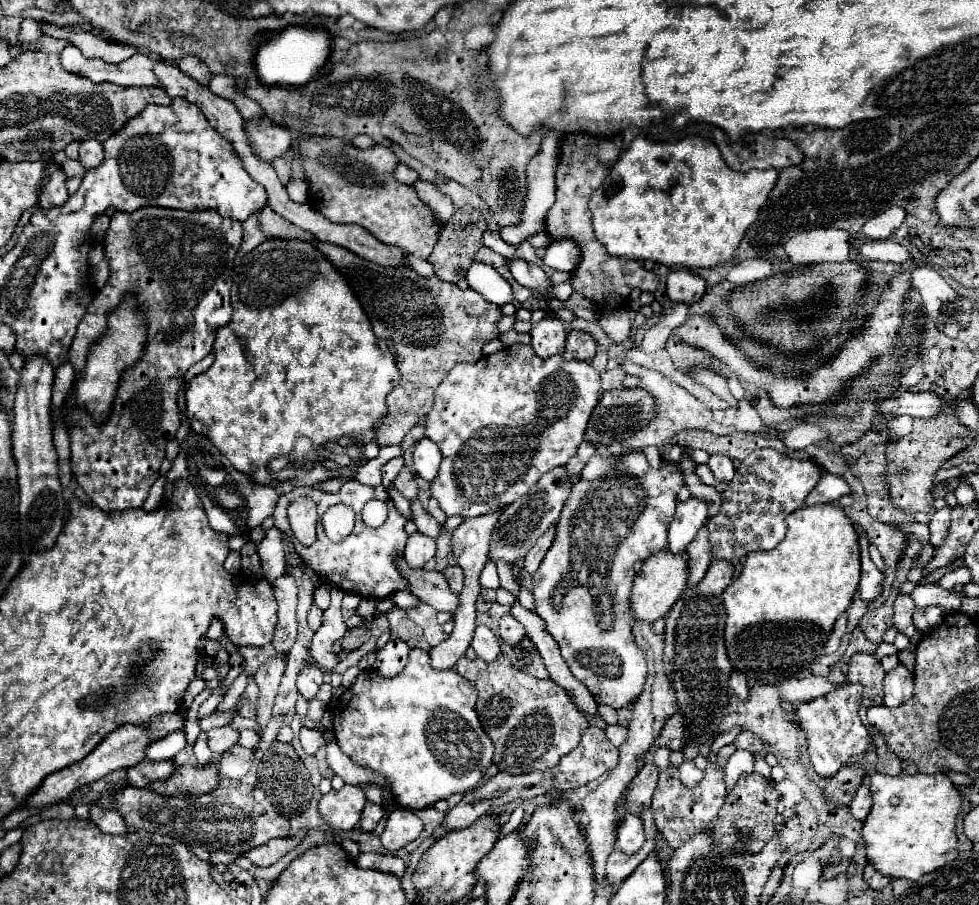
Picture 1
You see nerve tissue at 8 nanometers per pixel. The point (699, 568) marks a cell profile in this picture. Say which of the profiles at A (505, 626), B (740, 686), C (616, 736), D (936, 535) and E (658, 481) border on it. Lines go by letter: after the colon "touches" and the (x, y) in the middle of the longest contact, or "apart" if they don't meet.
A: apart
B: apart
C: apart
D: apart
E: apart

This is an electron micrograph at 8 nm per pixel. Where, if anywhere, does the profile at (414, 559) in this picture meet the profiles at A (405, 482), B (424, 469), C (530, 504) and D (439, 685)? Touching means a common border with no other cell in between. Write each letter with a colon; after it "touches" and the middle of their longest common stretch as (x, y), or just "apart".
A: apart
B: apart
C: apart
D: apart

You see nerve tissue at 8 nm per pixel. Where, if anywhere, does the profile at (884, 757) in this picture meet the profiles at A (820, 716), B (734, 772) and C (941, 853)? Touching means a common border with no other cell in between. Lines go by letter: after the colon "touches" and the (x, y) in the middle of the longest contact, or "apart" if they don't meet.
A: touches (872, 739)
B: apart
C: touches (889, 774)

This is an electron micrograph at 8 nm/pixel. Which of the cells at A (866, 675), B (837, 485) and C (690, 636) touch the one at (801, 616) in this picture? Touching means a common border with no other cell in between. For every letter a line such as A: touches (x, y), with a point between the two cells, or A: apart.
A: apart
B: touches (821, 503)
C: touches (725, 621)

